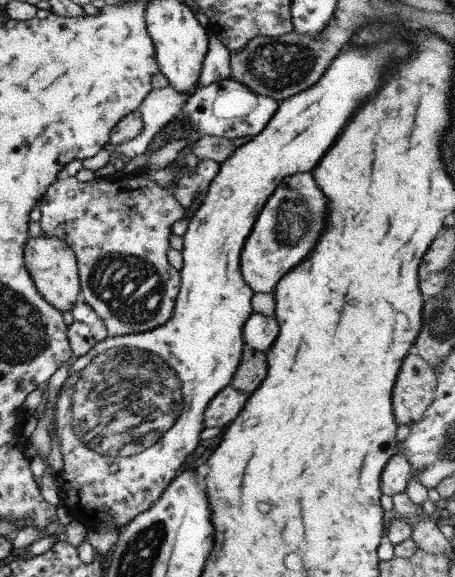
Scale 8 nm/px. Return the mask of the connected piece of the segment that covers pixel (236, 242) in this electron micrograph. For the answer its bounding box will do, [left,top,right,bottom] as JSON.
[54,40,409,531]

